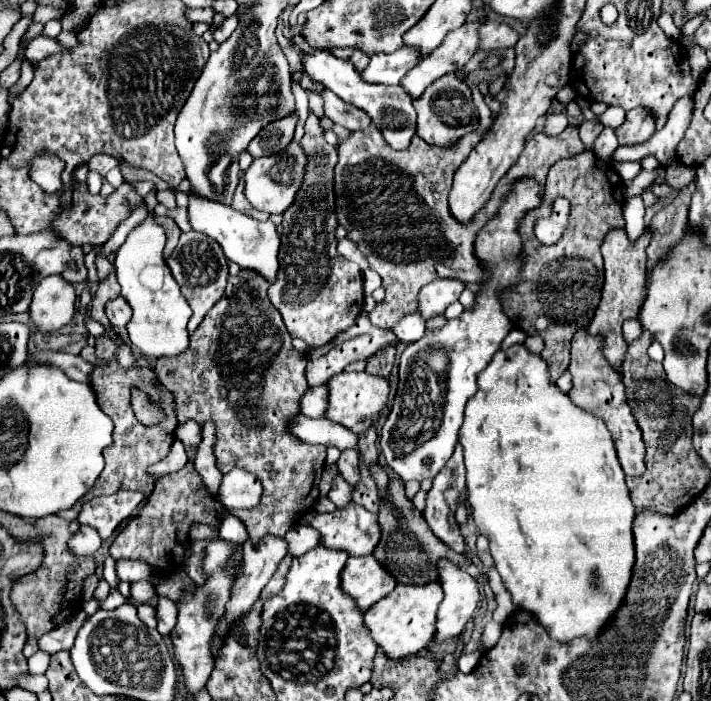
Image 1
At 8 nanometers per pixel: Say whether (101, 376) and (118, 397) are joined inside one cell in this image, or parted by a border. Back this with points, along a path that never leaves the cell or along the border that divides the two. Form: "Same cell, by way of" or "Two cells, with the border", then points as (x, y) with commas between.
Same cell, by way of (111, 386)

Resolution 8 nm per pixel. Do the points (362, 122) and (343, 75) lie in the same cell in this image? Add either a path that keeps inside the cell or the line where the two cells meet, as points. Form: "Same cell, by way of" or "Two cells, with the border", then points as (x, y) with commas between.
Two cells, with the border (320, 91), (329, 90), (329, 92), (334, 92), (346, 103), (355, 105), (358, 109), (365, 111), (373, 122)

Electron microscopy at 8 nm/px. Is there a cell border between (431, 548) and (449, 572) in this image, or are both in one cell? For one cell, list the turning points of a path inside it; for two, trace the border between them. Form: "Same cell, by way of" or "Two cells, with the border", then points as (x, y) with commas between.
Two cells, with the border (439, 582), (438, 563), (442, 559), (455, 563), (460, 569), (476, 578)

